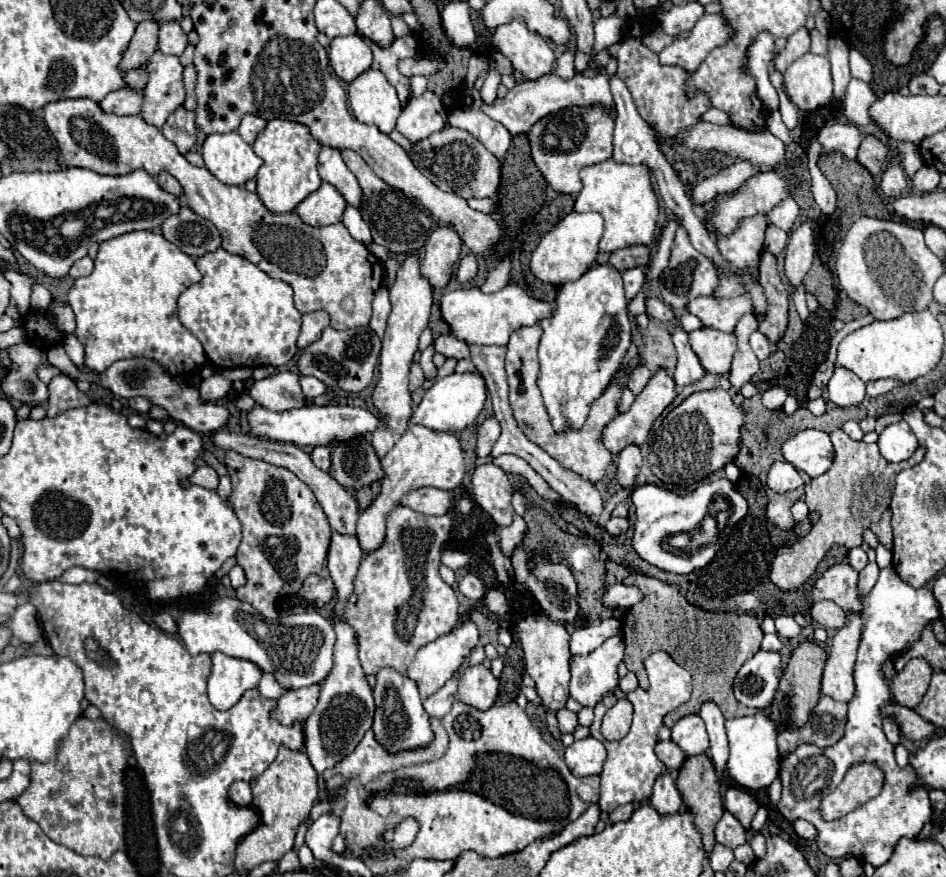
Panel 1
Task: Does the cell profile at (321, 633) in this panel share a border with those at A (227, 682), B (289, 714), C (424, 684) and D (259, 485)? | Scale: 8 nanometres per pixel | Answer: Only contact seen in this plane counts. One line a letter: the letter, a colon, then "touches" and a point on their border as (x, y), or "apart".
A: touches (240, 658)
B: touches (304, 686)
C: apart
D: touches (257, 610)

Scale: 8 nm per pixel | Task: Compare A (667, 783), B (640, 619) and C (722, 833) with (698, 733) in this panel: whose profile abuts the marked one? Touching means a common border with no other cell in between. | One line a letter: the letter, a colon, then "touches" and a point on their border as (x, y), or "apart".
A: apart
B: touches (683, 715)
C: apart

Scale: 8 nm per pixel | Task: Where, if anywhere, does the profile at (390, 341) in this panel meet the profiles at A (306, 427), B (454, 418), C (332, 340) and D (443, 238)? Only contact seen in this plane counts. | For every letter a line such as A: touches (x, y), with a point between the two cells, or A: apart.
A: touches (381, 426)
B: touches (411, 416)
C: touches (379, 354)
D: touches (423, 275)

